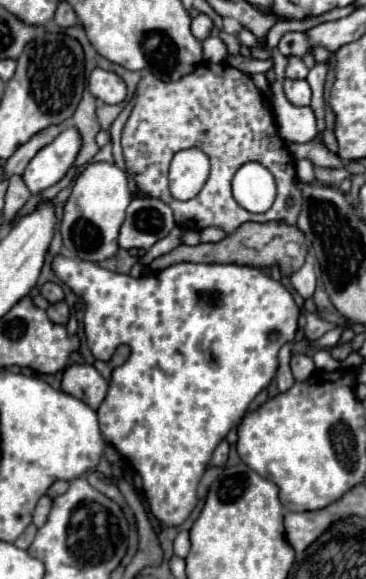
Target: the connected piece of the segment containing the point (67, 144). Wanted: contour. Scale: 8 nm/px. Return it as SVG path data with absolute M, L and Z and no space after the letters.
M74 126L60 132L54 142L44 146L26 166L22 178L32 194L38 194L64 178L82 146L82 136Z

